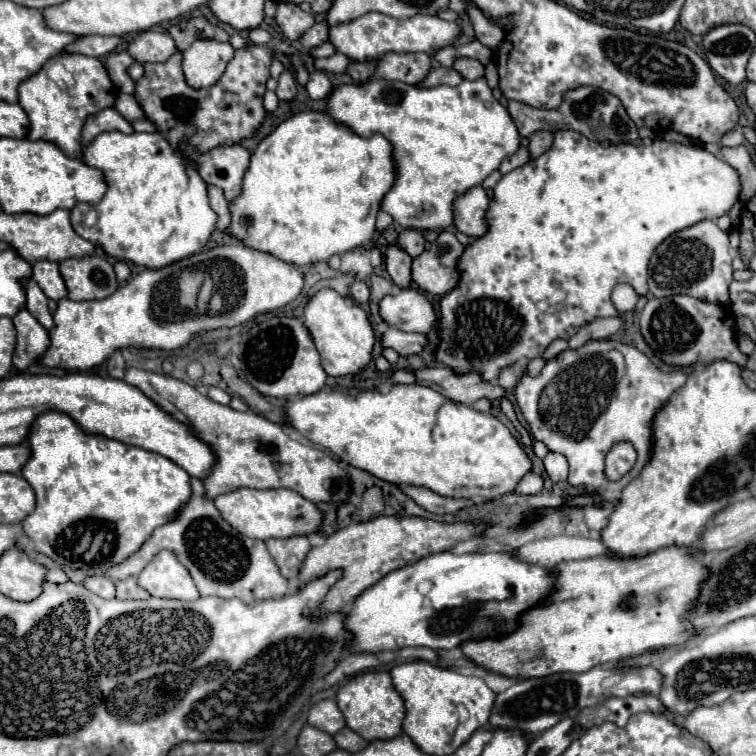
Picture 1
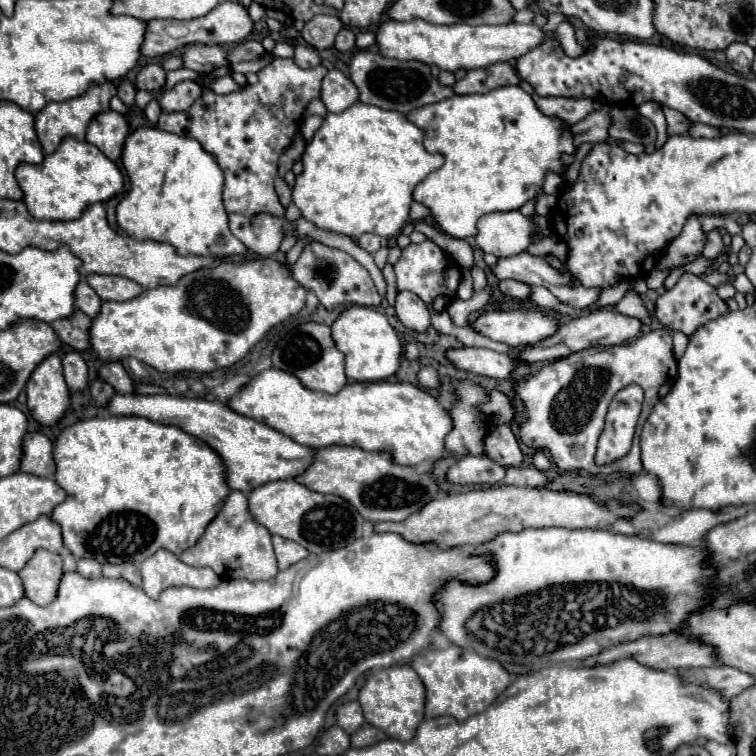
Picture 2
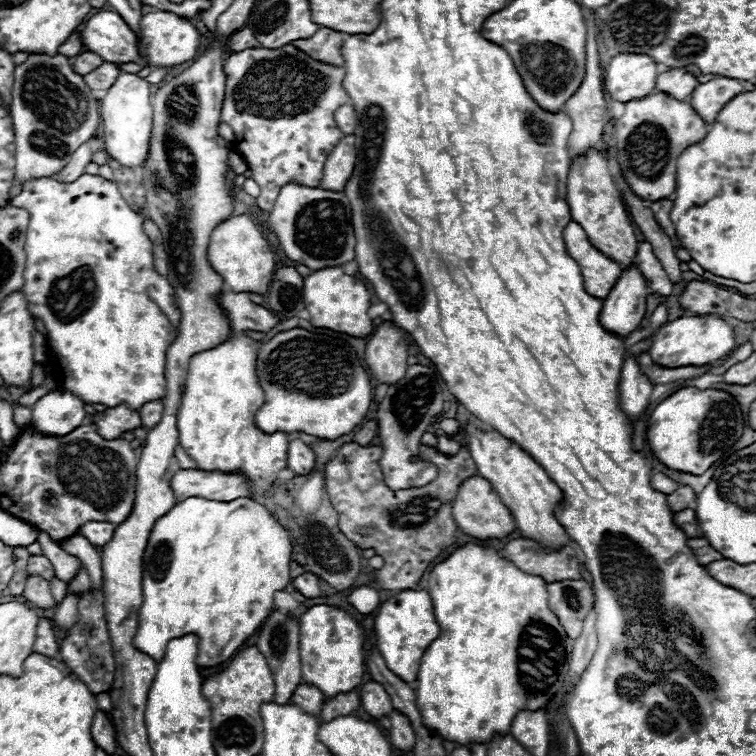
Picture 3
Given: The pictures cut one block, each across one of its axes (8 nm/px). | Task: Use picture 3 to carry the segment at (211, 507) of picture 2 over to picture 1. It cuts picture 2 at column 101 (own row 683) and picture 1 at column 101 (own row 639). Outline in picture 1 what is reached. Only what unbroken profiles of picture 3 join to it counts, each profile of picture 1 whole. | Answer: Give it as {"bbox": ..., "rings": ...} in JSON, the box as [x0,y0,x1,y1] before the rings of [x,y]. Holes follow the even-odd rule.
{"bbox":[20,412,192,570],"rings":[[[62,412],[40,414],[28,432],[28,444],[32,456],[20,474],[34,488],[36,508],[24,518],[22,528],[38,552],[50,556],[62,566],[106,570],[112,564],[120,564],[142,546],[154,528],[170,522],[180,506],[184,506],[184,502],[192,496],[188,482],[190,476],[172,460],[144,448],[126,446],[118,440],[90,436]]]}

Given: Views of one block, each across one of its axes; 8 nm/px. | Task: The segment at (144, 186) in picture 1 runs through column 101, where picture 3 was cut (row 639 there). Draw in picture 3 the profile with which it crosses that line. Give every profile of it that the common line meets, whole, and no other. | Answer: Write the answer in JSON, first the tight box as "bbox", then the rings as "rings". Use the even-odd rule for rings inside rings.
{"bbox":[134,496,292,668],"rings":[[[192,496],[192,498],[186,498],[182,502],[176,502],[170,512],[166,512],[164,516],[160,516],[156,520],[156,524],[154,524],[154,528],[150,532],[146,550],[144,550],[144,558],[142,558],[142,596],[144,596],[144,602],[142,602],[140,610],[138,610],[138,630],[136,630],[136,636],[134,636],[134,646],[138,650],[146,652],[148,656],[152,656],[156,662],[160,662],[162,656],[164,656],[166,644],[172,638],[186,636],[186,634],[198,634],[200,636],[198,656],[196,656],[198,666],[212,668],[212,666],[224,664],[246,642],[246,638],[250,638],[260,628],[260,624],[264,622],[264,618],[274,608],[274,594],[278,590],[286,588],[286,584],[290,580],[290,576],[288,576],[290,556],[292,556],[290,534],[288,534],[288,530],[284,530],[280,526],[280,522],[276,520],[276,516],[264,504],[258,504],[258,502],[250,500],[250,498],[236,498],[232,502],[218,502],[218,500],[206,500],[206,498],[200,498],[200,496]]]}

